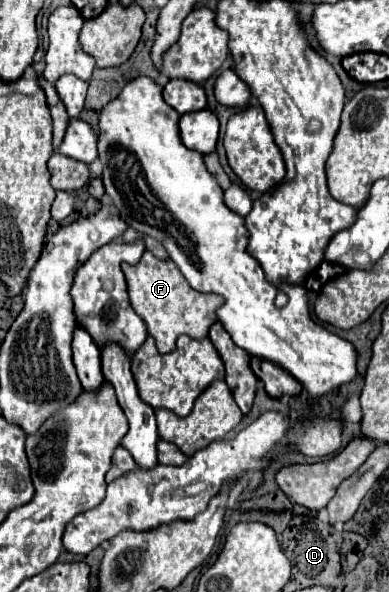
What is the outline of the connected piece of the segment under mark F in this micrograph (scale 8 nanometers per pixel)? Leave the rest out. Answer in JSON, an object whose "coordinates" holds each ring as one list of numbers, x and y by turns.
{"coordinates":[[150,251,142,255,142,259,136,265,124,265,126,269,126,281,128,281,128,293,134,311,144,319,148,333,154,337,158,351,170,353,176,347,176,339,180,335,188,335,192,339,204,339,216,323,216,309,222,305,222,297,218,295,206,295,194,291,184,275,178,271,178,267,172,261,160,261]]}

